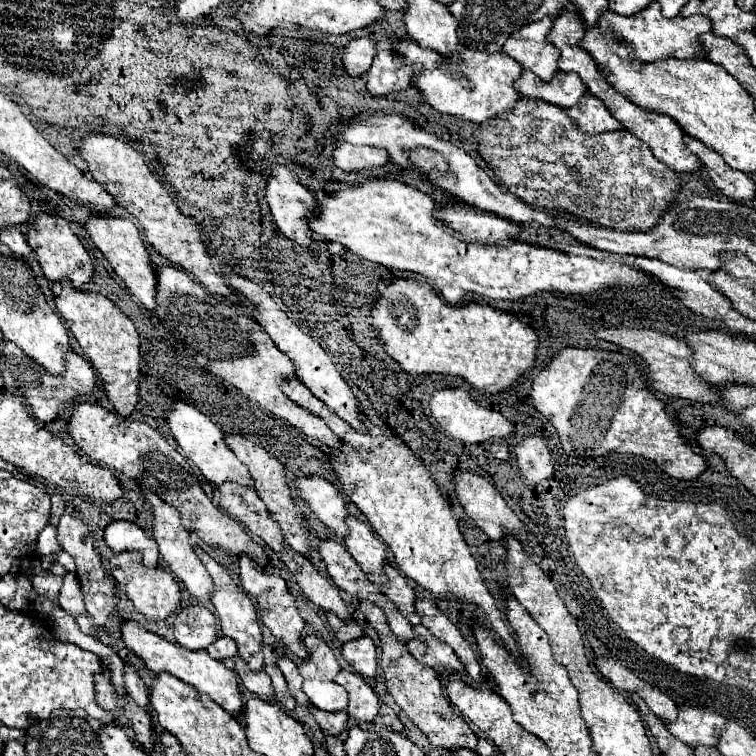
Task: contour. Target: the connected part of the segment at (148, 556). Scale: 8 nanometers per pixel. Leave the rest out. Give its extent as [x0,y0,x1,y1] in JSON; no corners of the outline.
[104,521,158,567]

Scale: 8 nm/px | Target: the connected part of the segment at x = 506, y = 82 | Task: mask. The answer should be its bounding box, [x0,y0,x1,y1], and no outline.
[394,37,524,123]

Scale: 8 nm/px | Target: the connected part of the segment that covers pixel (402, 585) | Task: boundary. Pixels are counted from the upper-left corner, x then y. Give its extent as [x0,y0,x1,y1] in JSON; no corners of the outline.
[382,565,422,625]

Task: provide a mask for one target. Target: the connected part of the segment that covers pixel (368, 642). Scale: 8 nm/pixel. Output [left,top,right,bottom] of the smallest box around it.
[342,635,378,679]

